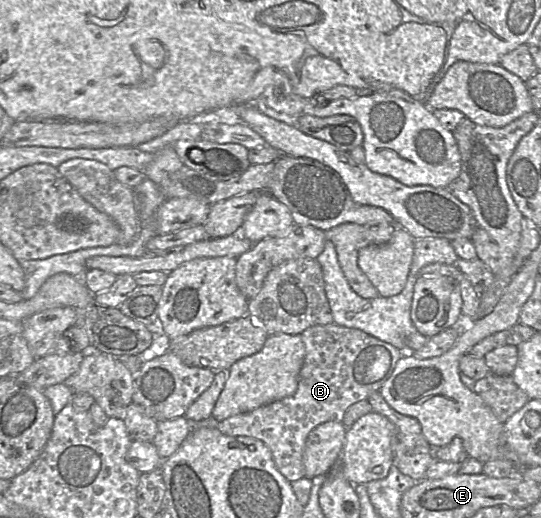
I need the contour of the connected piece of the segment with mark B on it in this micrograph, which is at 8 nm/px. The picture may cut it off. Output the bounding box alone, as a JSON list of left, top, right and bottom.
[217,323,405,482]

